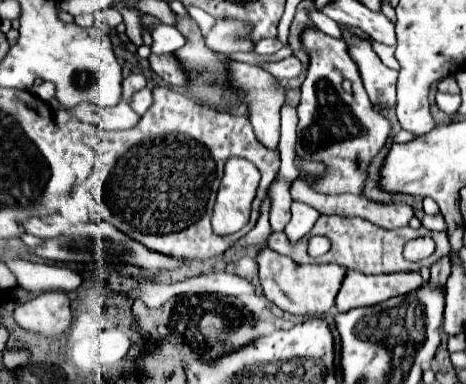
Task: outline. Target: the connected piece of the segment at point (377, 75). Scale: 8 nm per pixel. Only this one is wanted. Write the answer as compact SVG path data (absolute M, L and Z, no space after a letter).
M342 29L342 37L348 47L348 53L352 55L352 61L360 71L370 101L380 107L392 107L396 103L398 71L388 69L380 61L380 57L374 53L372 43L368 39L358 37L350 29Z

